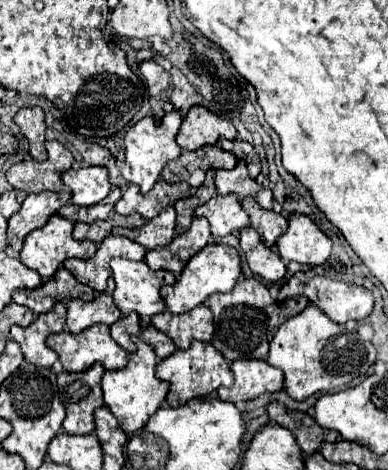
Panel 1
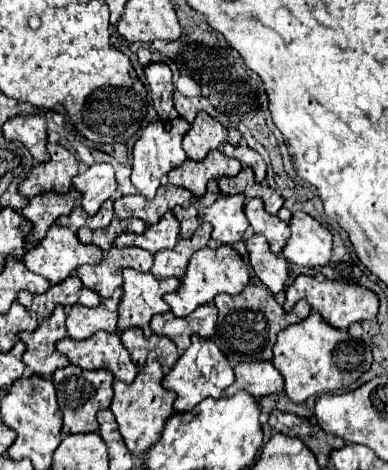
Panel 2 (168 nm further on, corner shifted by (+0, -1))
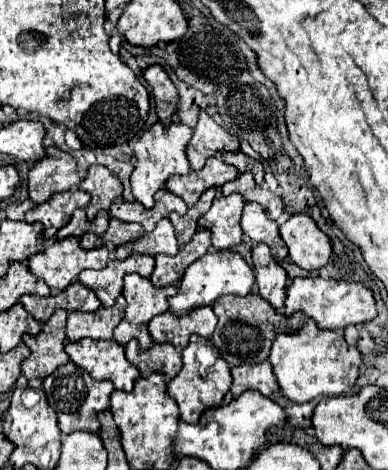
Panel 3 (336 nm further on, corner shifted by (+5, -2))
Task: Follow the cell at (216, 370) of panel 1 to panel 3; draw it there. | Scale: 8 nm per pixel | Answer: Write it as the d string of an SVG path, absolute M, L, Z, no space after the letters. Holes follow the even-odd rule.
M197 334L191 336L187 348L183 350L183 368L181 372L167 384L167 394L177 402L179 406L179 414L181 414L181 420L183 422L197 422L201 412L207 410L209 406L217 406L223 402L223 396L227 394L227 390L231 388L231 374L229 374L229 366L223 362L223 358L219 354L215 354L215 362L209 364L207 370L201 370L201 362L199 362L199 350L201 346L211 352L215 352L213 344L205 338L197 338Z

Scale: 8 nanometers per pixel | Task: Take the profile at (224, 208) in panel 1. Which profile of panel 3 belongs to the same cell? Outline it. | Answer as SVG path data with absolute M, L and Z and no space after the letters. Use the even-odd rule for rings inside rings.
M241 194L231 196L219 196L213 200L213 206L203 216L203 228L211 230L211 244L217 250L229 250L231 246L241 242L241 210L245 206L245 200Z

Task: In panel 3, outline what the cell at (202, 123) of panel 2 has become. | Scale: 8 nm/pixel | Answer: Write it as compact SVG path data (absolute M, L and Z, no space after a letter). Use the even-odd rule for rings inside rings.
M199 112L197 126L193 128L193 138L187 146L187 158L191 162L191 170L201 170L209 156L217 152L237 152L239 140L223 130L207 112Z

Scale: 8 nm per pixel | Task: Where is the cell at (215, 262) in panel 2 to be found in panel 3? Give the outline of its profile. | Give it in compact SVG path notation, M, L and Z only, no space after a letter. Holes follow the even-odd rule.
M231 250L209 252L209 254L201 256L197 262L193 262L189 266L189 270L185 270L177 294L169 298L169 312L181 316L181 314L187 314L189 310L209 306L219 296L225 296L225 294L245 296L251 292L253 282L255 282L255 276L253 276L251 266L237 252L231 252Z

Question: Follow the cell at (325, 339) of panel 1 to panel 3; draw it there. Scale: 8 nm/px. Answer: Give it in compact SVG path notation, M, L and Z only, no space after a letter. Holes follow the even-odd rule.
M309 318L297 332L277 334L269 362L275 370L275 378L283 396L297 404L303 404L319 396L349 394L363 364L363 356L357 346L349 346L345 342L343 334L333 330L321 330Z

